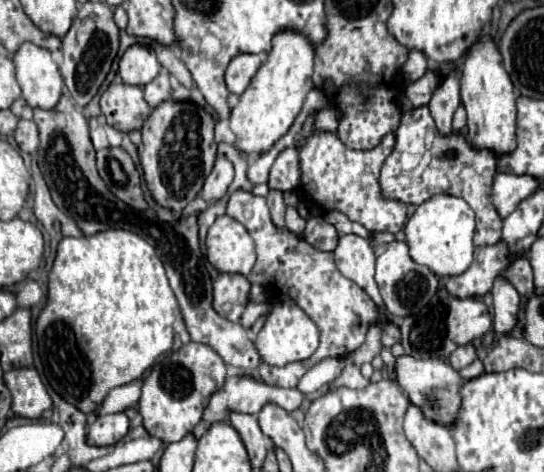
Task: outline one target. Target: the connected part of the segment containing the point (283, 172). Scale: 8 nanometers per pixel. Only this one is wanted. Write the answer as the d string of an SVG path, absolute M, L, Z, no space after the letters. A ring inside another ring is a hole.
M290 146L280 152L270 170L270 188L276 190L296 190L300 186L300 152L298 146Z

